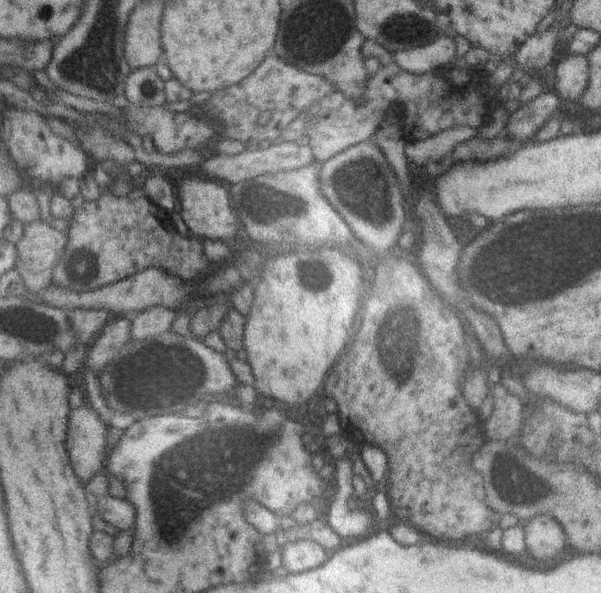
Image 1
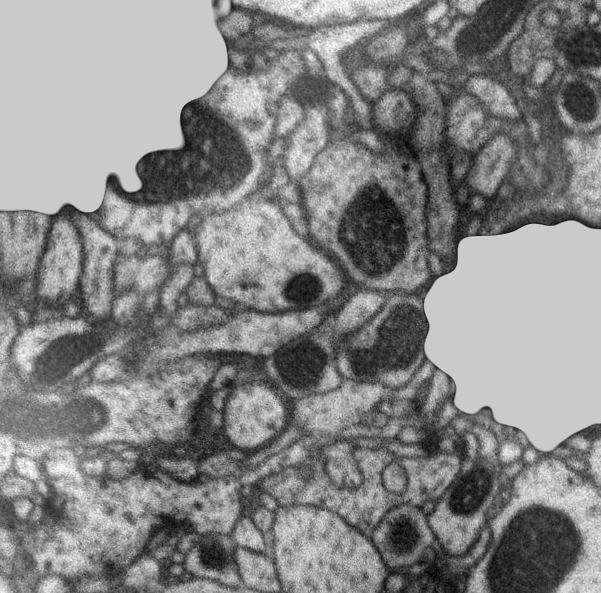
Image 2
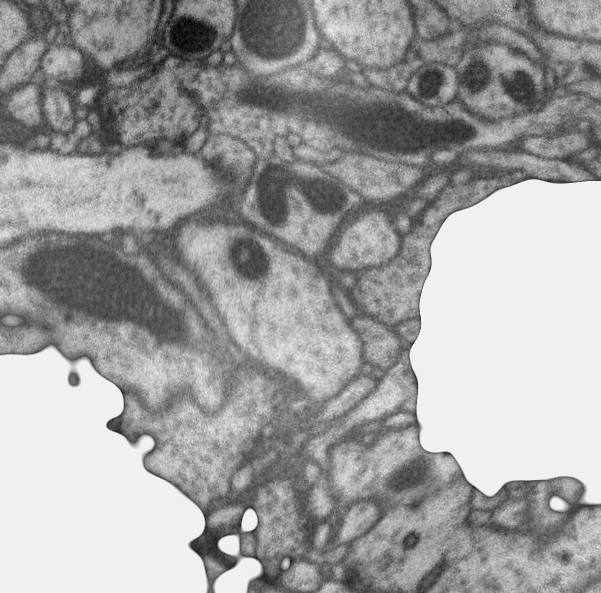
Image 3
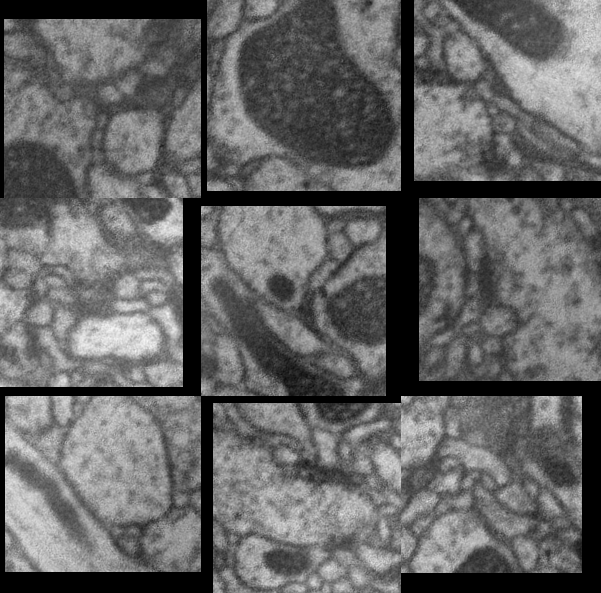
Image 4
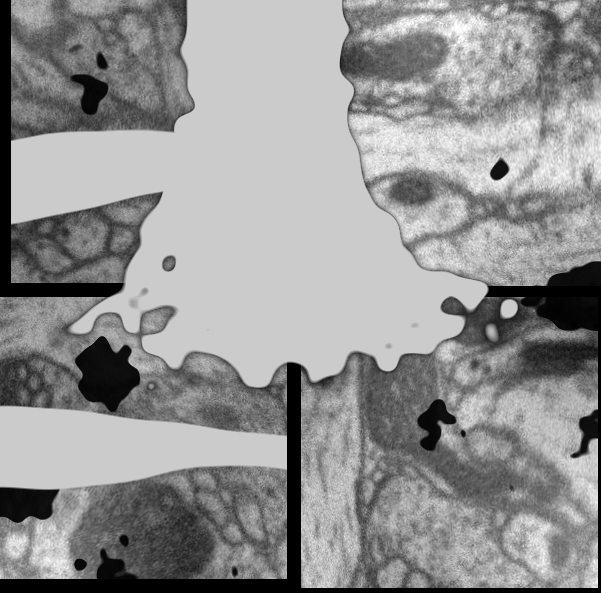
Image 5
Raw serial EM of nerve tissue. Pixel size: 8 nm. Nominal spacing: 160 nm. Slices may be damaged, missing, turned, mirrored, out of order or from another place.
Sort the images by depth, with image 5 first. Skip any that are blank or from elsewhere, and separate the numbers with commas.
5, 3, 1, 2, 4

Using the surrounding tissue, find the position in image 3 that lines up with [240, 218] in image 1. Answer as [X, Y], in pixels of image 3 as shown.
[339, 232]

